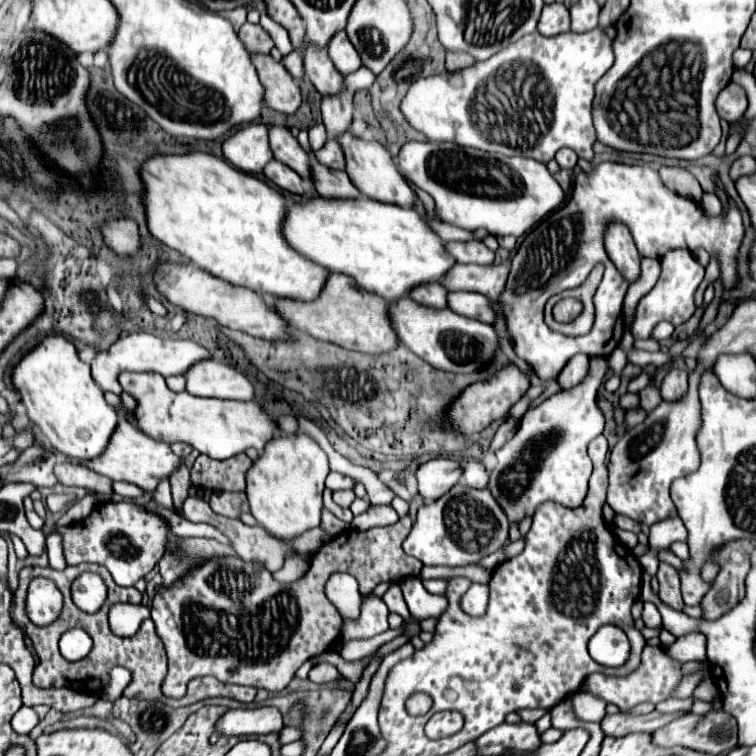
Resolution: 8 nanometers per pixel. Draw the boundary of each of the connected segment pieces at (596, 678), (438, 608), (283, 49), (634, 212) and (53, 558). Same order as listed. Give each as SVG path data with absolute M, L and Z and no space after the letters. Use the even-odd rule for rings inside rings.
M646 645L642 651L642 663L640 669L636 669L636 675L628 675L628 677L606 677L602 673L592 673L592 677L588 677L588 681L584 683L584 689L588 693L592 693L594 697L604 699L606 703L614 703L620 707L620 711L628 711L638 703L650 701L650 703L660 703L672 697L672 693L678 689L680 681L684 679L682 673L682 663L676 661L674 657L670 657L660 645L658 647L650 647Z
M406 577L400 581L400 587L402 587L404 599L408 603L412 617L420 621L428 617L440 617L448 609L448 599L428 593L420 577Z
M258 5L258 9L260 9L260 13L262 13L260 25L270 33L270 37L274 37L274 43L276 43L278 51L282 53L282 57L286 57L286 55L292 51L292 43L290 43L288 31L286 31L282 25L278 25L276 21L272 21L272 19L266 17L266 13L264 13L264 5Z
M600 163L592 169L592 173L580 171L574 179L572 199L540 221L522 241L510 263L510 277L504 297L500 297L500 307L514 339L514 351L534 367L542 381L556 379L576 353L586 353L588 357L610 357L622 339L622 301L628 283L622 279L604 251L604 235L610 219L622 221L630 229L642 257L660 259L670 249L706 249L720 263L724 287L734 289L738 285L738 249L744 239L744 223L742 213L732 199L726 215L708 217L700 203L670 191L662 183L660 173L648 165ZM598 263L604 263L606 271L594 293L596 321L590 333L582 337L566 337L552 331L542 317L542 307L546 301L556 295L556 291L582 285ZM568 277L572 277L572 285L560 285Z
M52 533L48 539L46 539L46 547L48 547L48 563L54 571L64 571L68 565L66 565L66 559L64 559L64 553L62 553L62 537L58 533Z

